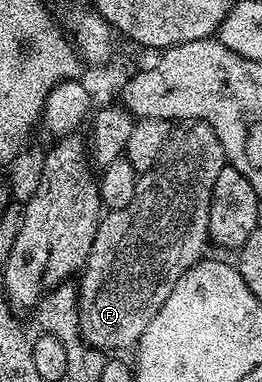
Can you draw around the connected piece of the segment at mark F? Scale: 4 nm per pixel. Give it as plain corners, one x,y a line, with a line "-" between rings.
205,122
181,126
184,126
181,130
173,129
169,133
154,165
137,177
134,200
121,210
108,210
100,219
90,256
78,278
80,334
96,350
124,352
120,350
135,347
142,332
146,332
146,324
158,316
162,304
166,304
166,296
174,292
174,284
205,257
204,245
210,242
208,216
212,189
226,159
218,136
214,136

